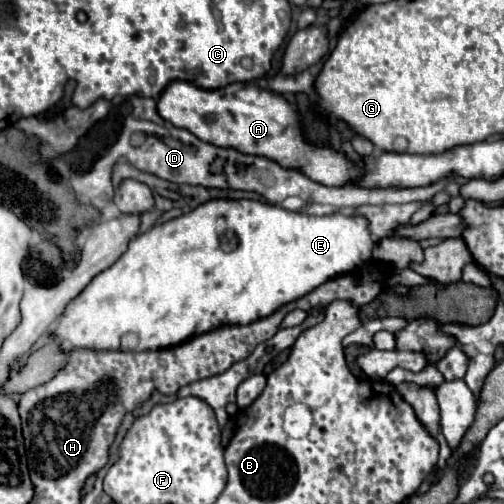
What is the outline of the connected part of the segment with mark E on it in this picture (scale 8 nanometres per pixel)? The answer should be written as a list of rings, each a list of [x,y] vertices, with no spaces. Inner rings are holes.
[[[213,199],[191,213],[155,225],[147,233],[131,239],[121,259],[101,271],[101,275],[69,303],[55,329],[55,337],[59,343],[65,343],[65,347],[121,349],[121,337],[131,331],[139,337],[135,351],[173,347],[221,323],[251,323],[253,319],[271,315],[277,307],[307,295],[333,277],[361,271],[371,261],[373,245],[369,221],[361,215],[331,213],[319,217],[253,199]]]

